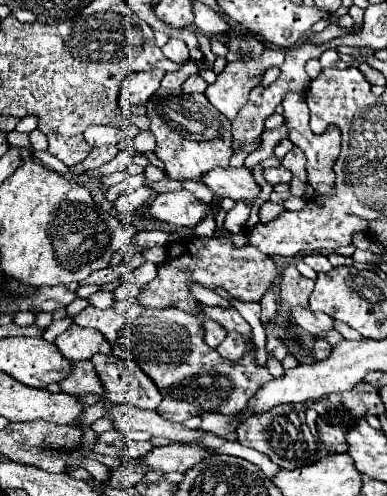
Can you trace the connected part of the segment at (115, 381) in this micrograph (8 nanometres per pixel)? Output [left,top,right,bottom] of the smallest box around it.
[91,354,163,410]

